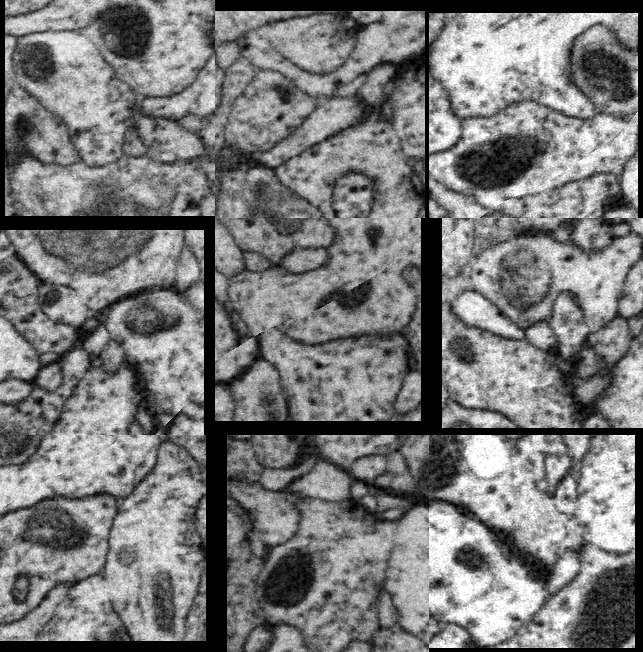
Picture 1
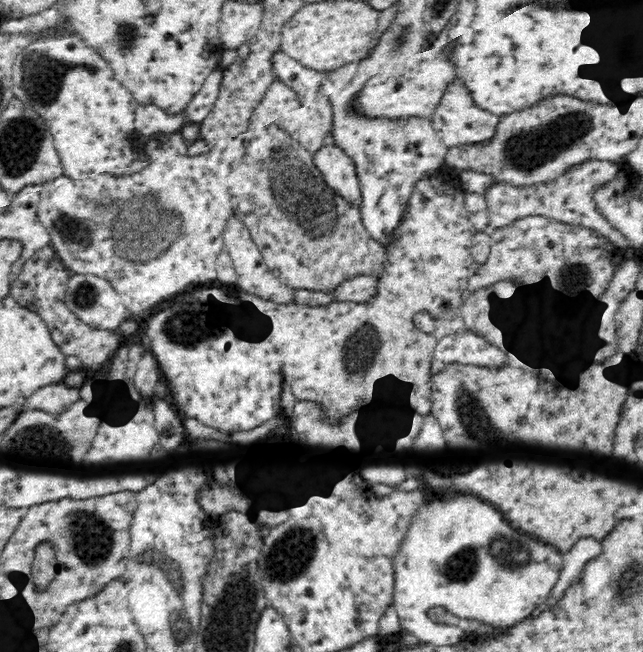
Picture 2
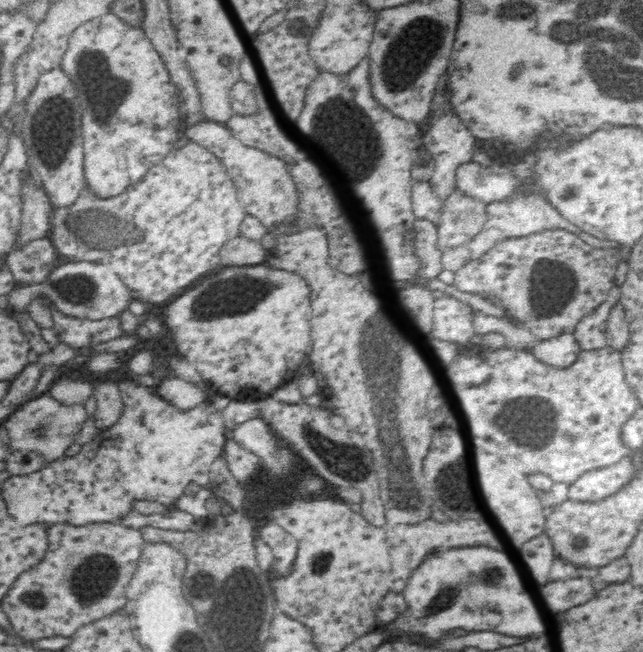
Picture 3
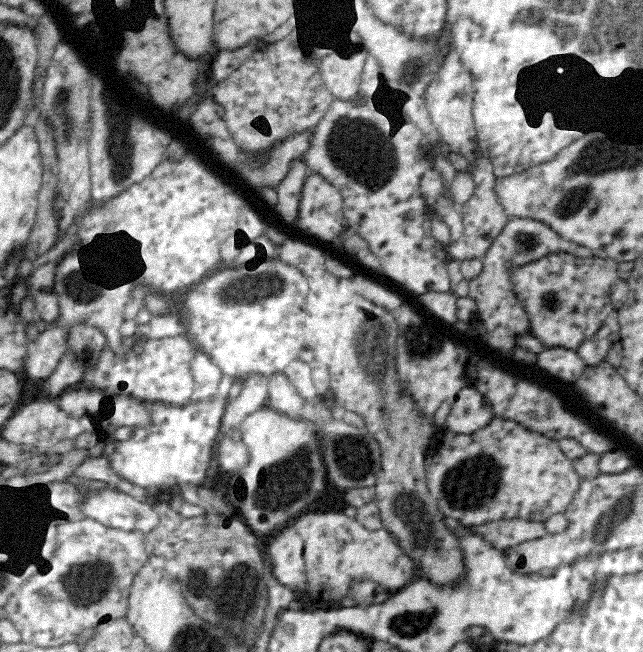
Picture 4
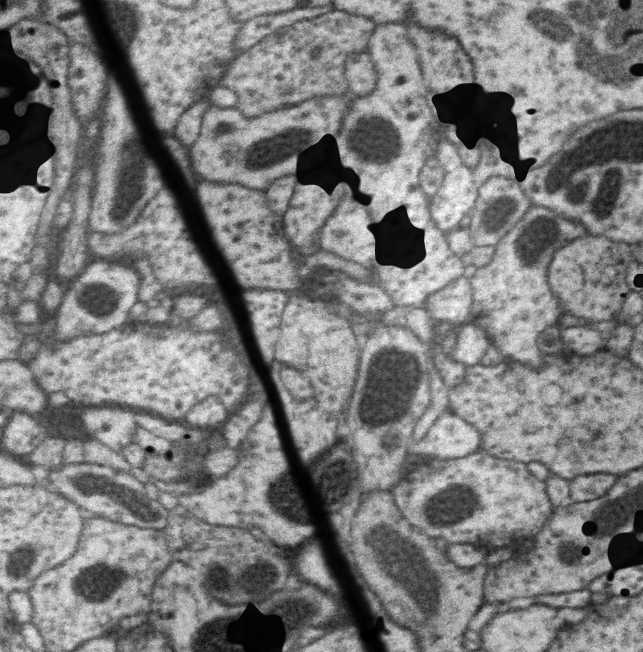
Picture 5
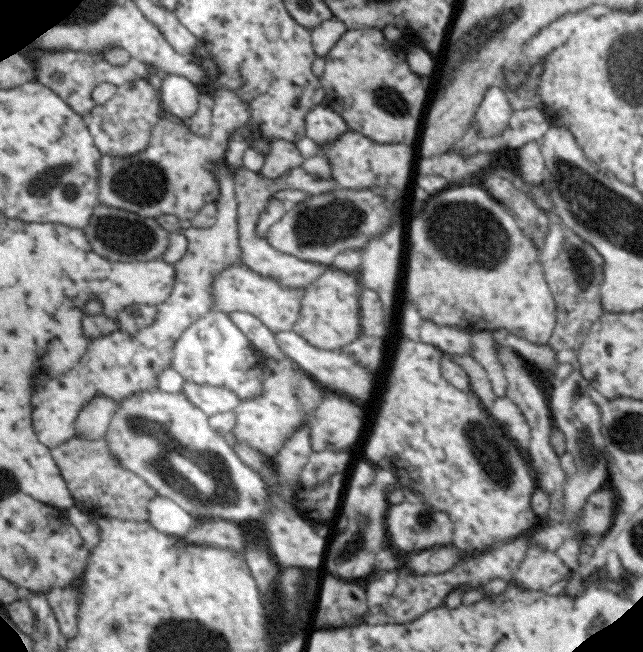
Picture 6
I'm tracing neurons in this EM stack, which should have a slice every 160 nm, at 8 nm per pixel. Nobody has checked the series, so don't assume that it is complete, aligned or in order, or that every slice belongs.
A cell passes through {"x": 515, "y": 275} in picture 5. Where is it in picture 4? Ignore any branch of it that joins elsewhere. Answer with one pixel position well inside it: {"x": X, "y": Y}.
{"x": 521, "y": 240}

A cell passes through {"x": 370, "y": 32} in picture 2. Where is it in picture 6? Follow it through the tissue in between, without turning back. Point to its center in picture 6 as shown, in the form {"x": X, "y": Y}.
{"x": 92, "y": 423}

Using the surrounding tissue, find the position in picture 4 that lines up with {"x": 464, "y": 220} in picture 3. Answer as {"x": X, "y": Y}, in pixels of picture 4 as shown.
{"x": 471, "y": 226}

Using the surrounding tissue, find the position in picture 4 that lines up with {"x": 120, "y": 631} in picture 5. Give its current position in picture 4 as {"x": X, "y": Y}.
{"x": 109, "y": 634}

